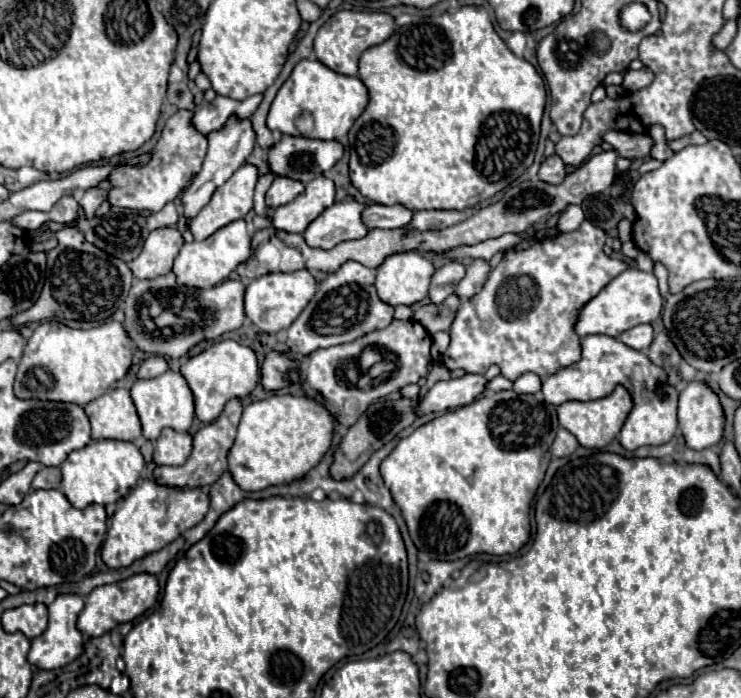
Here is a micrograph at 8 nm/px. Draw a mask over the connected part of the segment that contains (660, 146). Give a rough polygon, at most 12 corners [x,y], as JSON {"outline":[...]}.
{"outline":[[657,140],[651,148],[651,158],[665,162],[673,150],[665,140]]}

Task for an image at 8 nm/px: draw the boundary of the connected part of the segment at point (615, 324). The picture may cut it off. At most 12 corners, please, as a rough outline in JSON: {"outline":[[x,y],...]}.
{"outline":[[627,268],[583,310],[575,332],[619,336],[659,318],[653,272]]}

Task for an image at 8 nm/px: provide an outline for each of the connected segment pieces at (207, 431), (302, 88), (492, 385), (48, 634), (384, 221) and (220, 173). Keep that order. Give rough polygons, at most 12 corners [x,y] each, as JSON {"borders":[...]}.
{"borders":[[[241,400],[193,436],[183,466],[157,466],[157,480],[209,488],[229,470]],[[301,60],[277,92],[267,128],[341,140],[367,88]],[[501,374],[489,380],[487,390],[511,390],[513,382]],[[77,594],[49,606],[47,630],[31,640],[33,668],[55,670],[83,652]],[[371,204],[363,212],[369,228],[405,228],[413,210]],[[231,118],[209,138],[203,168],[181,196],[187,218],[245,162],[249,120]]]}

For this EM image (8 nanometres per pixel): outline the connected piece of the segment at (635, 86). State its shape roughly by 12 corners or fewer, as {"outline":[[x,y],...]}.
{"outline":[[649,68],[627,70],[623,90],[635,92],[653,82]]}

